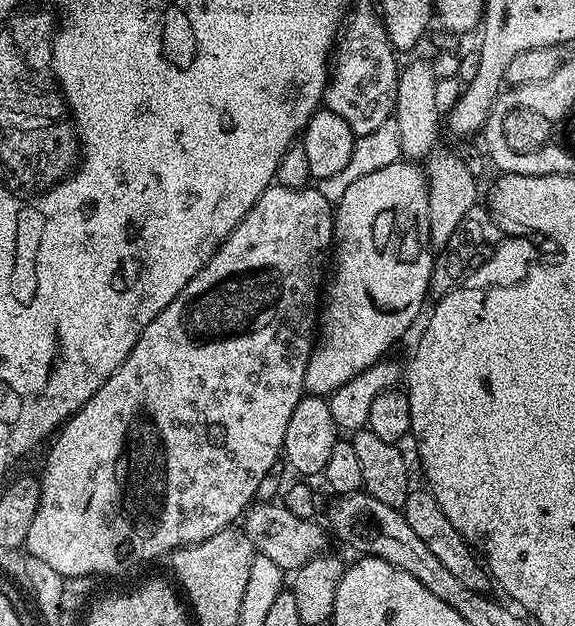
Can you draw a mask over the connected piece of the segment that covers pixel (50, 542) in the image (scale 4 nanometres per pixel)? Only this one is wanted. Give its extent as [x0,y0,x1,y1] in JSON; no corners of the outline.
[26,185,334,577]

